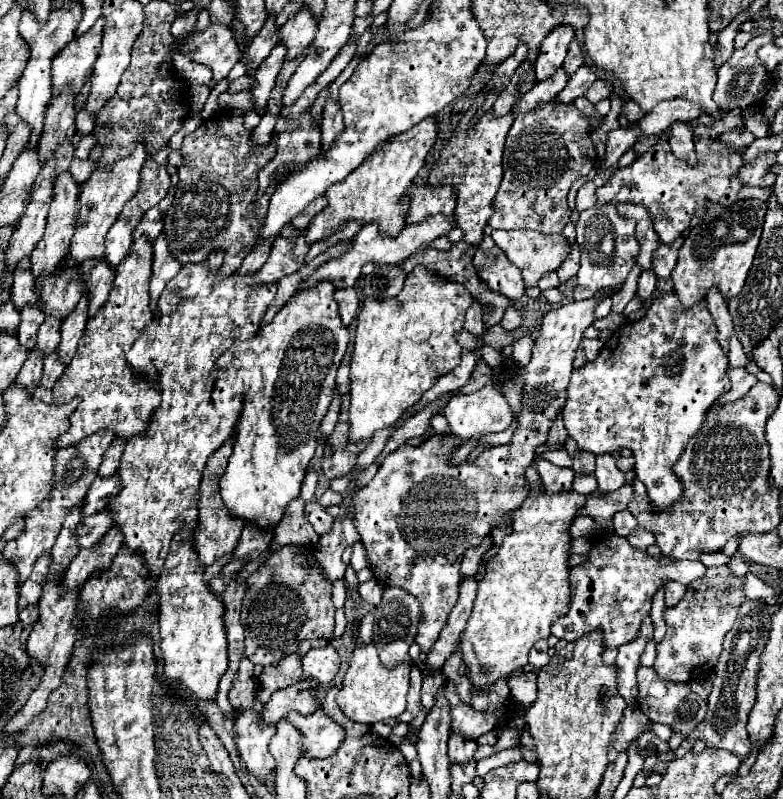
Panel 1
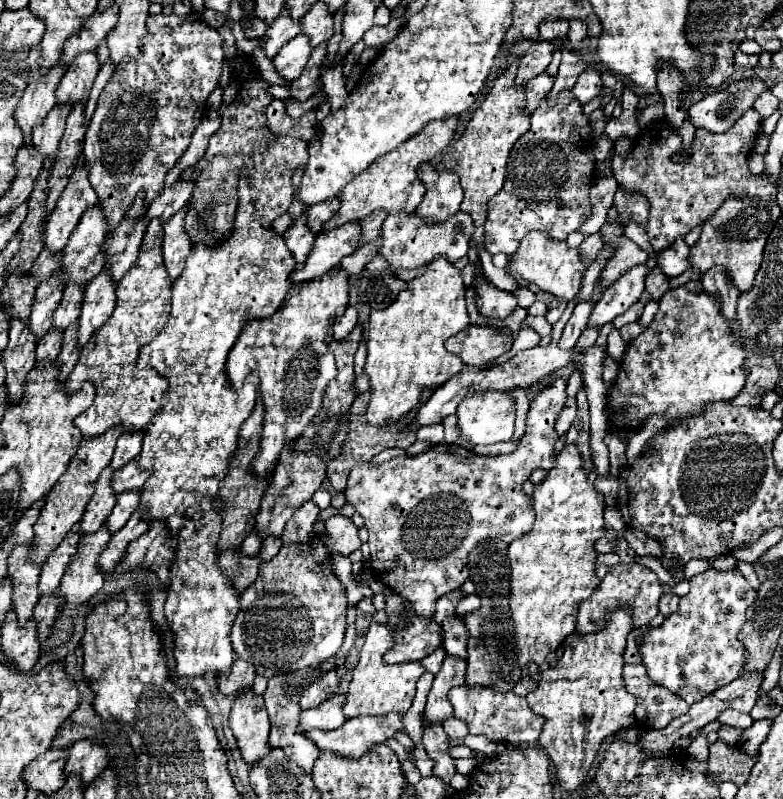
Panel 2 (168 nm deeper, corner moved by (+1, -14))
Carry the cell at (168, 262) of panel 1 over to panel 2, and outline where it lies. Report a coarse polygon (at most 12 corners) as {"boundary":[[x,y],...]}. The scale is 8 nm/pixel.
{"boundary":[[182,207],[164,223],[164,265],[172,279],[182,273],[192,241]]}

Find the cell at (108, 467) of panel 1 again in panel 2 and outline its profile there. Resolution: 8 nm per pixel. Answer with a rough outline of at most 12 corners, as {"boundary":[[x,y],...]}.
{"boundary":[[126,431],[116,445],[118,469],[142,449],[142,431]]}

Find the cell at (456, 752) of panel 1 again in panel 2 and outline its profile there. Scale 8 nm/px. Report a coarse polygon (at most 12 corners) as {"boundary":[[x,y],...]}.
{"boundary":[[456,719],[442,723],[450,739],[464,739],[468,735],[466,723]]}

